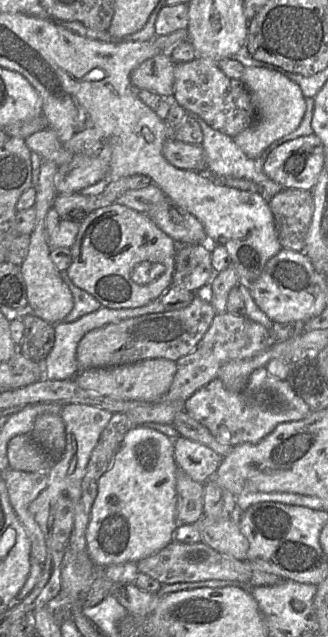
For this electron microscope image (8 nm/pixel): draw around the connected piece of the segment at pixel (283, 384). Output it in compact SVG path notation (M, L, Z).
M265 367L253 371L240 391L231 391L219 378L213 379L185 401L184 411L204 425L217 440L232 447L257 443L277 425L302 420L312 412L286 380L271 375Z

